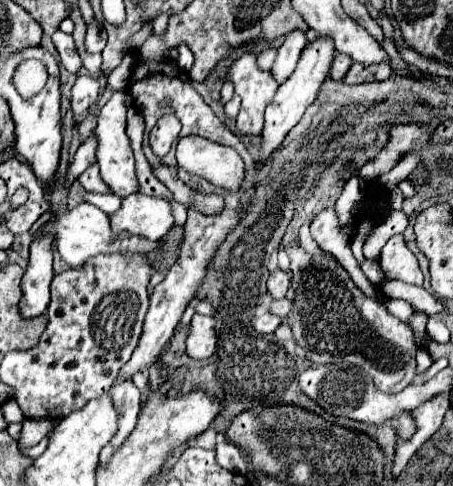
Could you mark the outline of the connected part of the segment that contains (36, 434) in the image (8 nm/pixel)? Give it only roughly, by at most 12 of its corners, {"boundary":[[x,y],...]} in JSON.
{"boundary":[[23,420],[19,450],[35,446],[49,436],[49,420]]}

